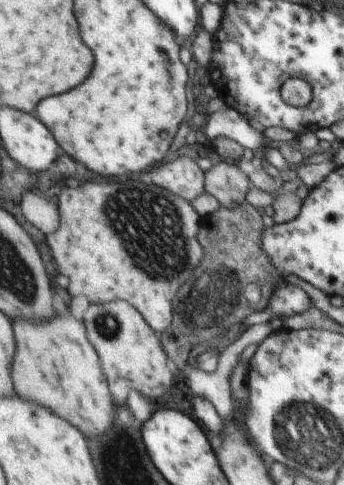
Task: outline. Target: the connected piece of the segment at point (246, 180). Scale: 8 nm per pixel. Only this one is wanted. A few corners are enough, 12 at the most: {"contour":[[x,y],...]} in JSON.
{"contour":[[221,160],[204,176],[219,206],[246,203],[251,177],[243,165]]}

